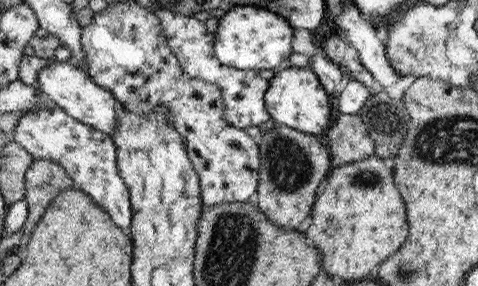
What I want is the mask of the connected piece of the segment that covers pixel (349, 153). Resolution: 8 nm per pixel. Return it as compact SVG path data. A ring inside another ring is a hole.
M338 113L333 126L324 135L334 157L344 163L360 161L375 153L368 126L359 114Z

